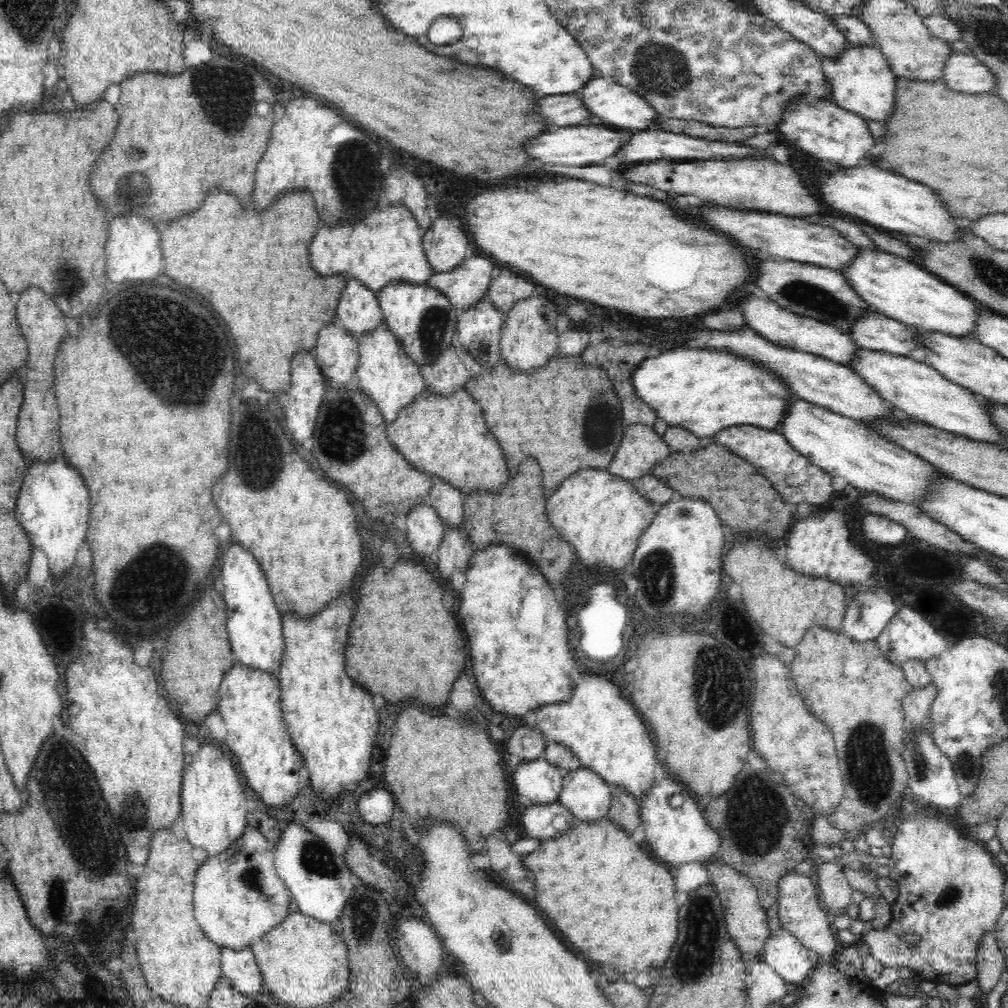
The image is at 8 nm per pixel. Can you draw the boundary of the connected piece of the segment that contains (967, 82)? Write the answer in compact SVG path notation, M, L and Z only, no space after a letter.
M954 51L945 61L944 76L940 79L950 90L966 94L990 93L996 89L996 76L976 57Z

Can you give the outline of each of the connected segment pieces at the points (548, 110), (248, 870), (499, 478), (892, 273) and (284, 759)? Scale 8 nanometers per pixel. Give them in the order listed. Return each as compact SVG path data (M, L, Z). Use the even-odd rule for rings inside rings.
M578 93L544 96L542 102L538 102L538 110L542 110L542 118L546 118L550 126L574 126L590 116Z
M248 826L234 844L222 854L201 862L196 871L193 890L194 918L206 938L216 944L221 951L242 952L246 948L251 948L255 939L261 939L290 914L288 906L290 906L291 894L278 875L271 849L272 846L265 836L262 836L262 833L256 828Z
M426 389L414 403L399 411L398 418L386 426L386 430L389 441L409 461L413 470L442 479L444 483L462 491L464 496L475 491L499 492L510 480L504 455L497 439L486 426L482 408L466 390L455 391L452 395L433 395L432 391Z
M858 247L857 256L838 272L845 275L858 297L869 308L911 328L946 335L968 336L976 320L976 306L956 292L953 286L936 280L936 276L918 264L877 249Z
M234 662L219 688L218 712L227 728L226 748L238 761L238 773L246 778L248 788L256 793L260 806L264 810L271 807L280 812L280 808L292 804L299 792L298 772L303 762L286 732L277 675Z

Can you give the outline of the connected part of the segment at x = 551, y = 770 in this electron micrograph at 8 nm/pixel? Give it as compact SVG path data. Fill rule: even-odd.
M544 756L539 759L521 762L512 770L514 770L514 774L512 774L514 784L512 786L516 788L516 794L526 799L528 804L558 802L563 787L563 772L558 767L555 767L553 763L546 761Z

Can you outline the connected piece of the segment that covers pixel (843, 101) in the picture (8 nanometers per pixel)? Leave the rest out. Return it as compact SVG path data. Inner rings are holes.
M847 43L838 56L827 59L833 82L830 99L844 110L870 120L888 120L896 105L896 80L893 70L886 62L878 46L862 46Z

